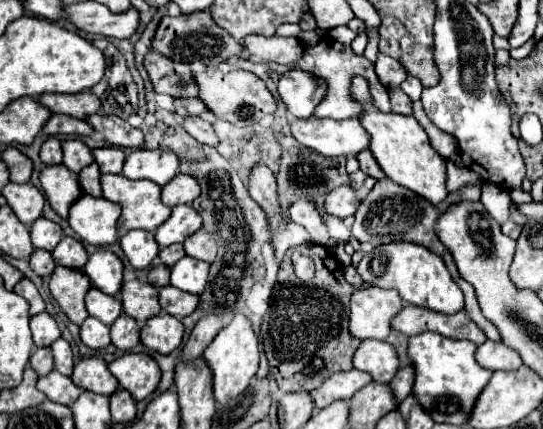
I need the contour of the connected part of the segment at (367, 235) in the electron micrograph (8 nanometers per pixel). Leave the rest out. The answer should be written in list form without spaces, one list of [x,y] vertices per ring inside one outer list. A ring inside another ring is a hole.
[[[381,179],[377,185],[369,191],[369,195],[361,201],[357,213],[355,213],[355,223],[353,223],[353,237],[361,243],[371,243],[371,245],[381,245],[381,243],[391,243],[391,241],[411,241],[425,245],[433,253],[439,255],[439,237],[435,233],[435,221],[455,203],[461,201],[479,201],[479,187],[467,187],[461,189],[459,193],[449,193],[445,201],[439,205],[427,203],[423,197],[415,195],[413,191],[393,183],[391,179]]]

